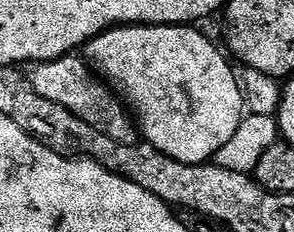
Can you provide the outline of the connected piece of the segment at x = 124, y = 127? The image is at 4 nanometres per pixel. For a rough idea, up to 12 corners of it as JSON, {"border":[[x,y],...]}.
{"border":[[80,56],[34,64],[51,103],[115,139],[139,129],[118,94]]}

